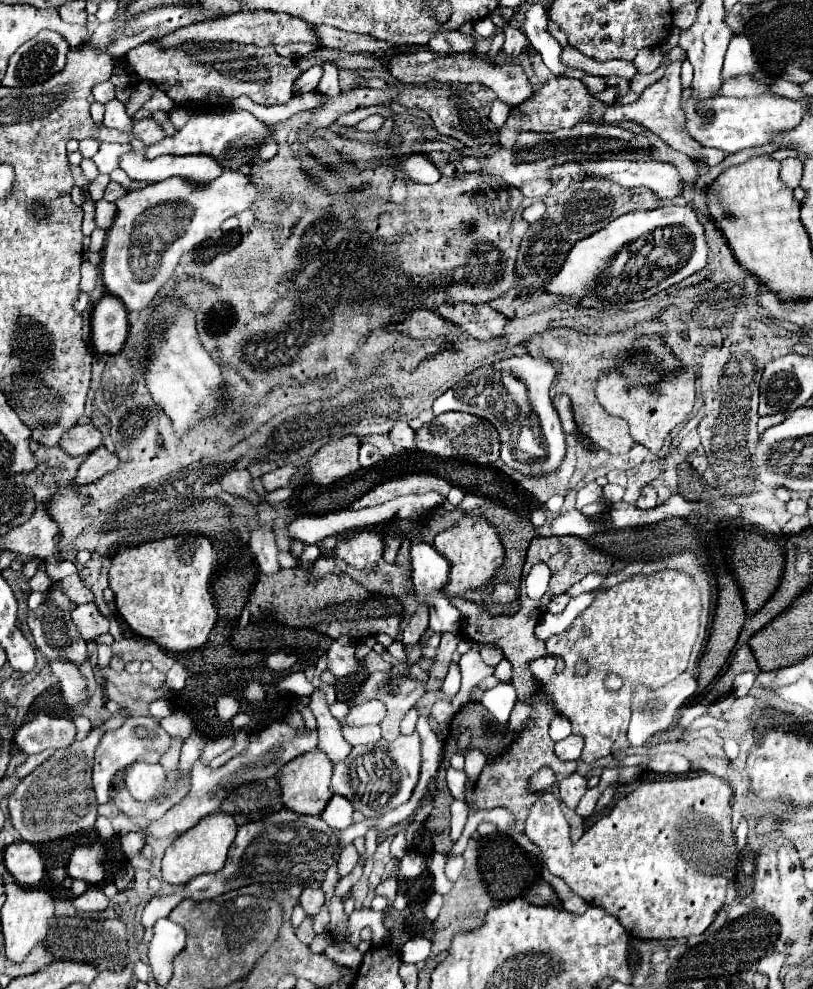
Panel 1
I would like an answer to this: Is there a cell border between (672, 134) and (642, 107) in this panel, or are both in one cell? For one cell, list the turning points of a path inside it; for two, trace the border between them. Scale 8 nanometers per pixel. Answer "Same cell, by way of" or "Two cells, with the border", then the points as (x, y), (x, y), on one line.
Same cell, by way of (660, 121)

